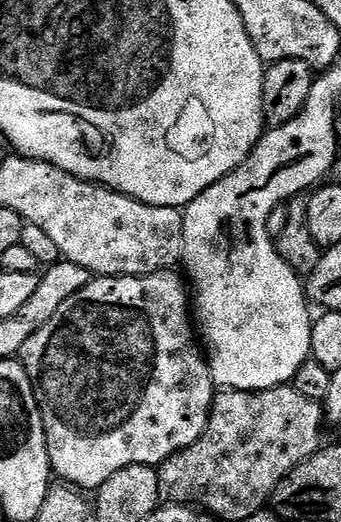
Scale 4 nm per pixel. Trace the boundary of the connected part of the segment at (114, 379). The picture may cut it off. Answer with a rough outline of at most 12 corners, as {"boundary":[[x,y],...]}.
{"boundary":[[93,278],[22,345],[57,480],[208,427],[185,280]]}

